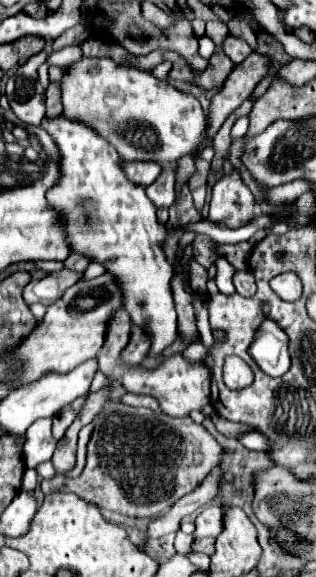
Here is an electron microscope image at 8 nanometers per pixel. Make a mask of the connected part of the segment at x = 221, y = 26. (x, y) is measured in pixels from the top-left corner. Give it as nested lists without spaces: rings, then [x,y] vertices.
[[[211,19],[211,21],[207,23],[207,31],[205,31],[205,35],[211,37],[213,43],[219,47],[221,41],[229,35],[229,27],[227,27],[227,23],[221,21],[221,19]]]

